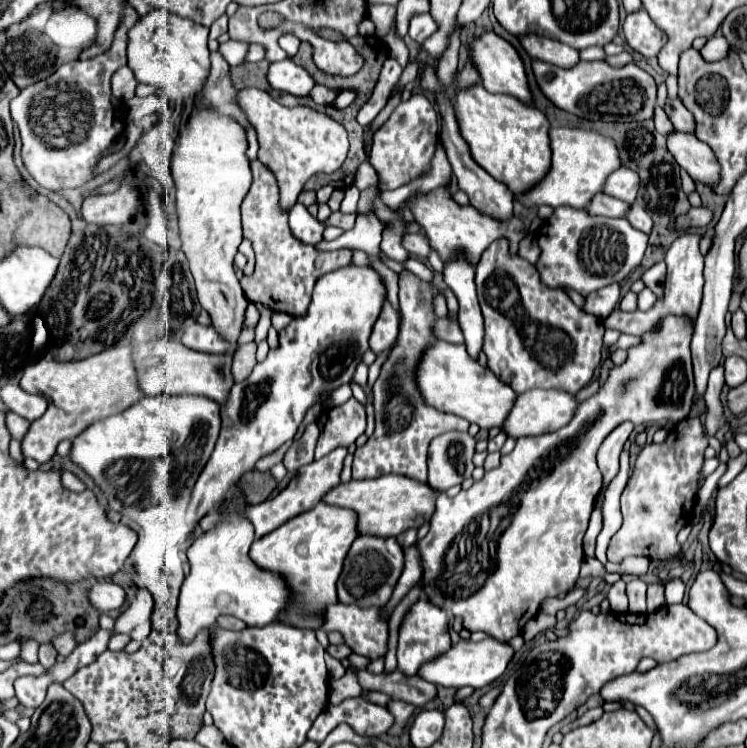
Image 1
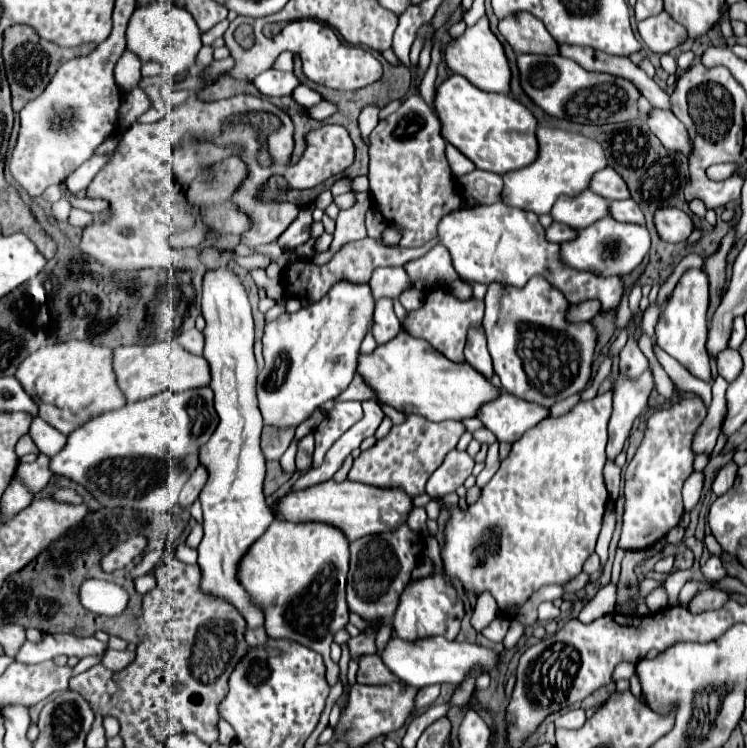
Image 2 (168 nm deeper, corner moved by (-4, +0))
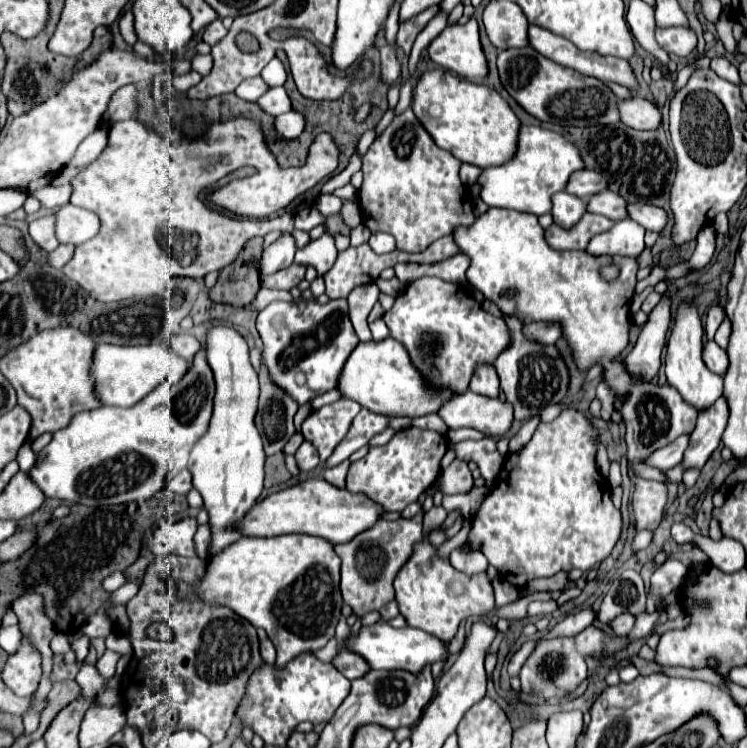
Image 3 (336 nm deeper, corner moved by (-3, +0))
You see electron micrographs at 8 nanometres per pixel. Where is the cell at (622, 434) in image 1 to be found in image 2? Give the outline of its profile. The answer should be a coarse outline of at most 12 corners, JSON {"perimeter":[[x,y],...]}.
{"perimeter":[[652,375],[636,383],[614,377],[614,411],[606,455],[622,451],[646,409]]}

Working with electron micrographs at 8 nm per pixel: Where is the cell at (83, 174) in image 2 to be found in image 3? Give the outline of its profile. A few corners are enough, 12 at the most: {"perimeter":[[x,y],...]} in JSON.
{"perimeter":[[47,185],[27,193],[43,209],[69,203],[71,185]]}

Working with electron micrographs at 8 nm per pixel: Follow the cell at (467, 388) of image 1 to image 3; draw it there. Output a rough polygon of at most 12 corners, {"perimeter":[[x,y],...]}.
{"perimeter":[[391,337],[359,343],[337,391],[373,413],[429,415],[453,397],[425,385]]}

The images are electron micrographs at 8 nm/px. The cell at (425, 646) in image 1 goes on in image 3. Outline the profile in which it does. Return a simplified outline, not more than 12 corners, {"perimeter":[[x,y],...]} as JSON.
{"perimeter":[[427,539],[395,577],[409,627],[449,643],[493,611],[487,573],[465,575]]}

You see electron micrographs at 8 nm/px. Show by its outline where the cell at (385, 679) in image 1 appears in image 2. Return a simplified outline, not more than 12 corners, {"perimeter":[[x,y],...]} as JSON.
{"perimeter":[[362,655],[358,683],[388,685],[400,681],[378,655]]}

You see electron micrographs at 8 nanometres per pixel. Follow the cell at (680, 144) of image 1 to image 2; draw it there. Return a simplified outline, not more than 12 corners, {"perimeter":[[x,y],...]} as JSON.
{"perimeter":[[654,109],[648,125],[666,149],[692,153],[686,127],[674,113]]}

